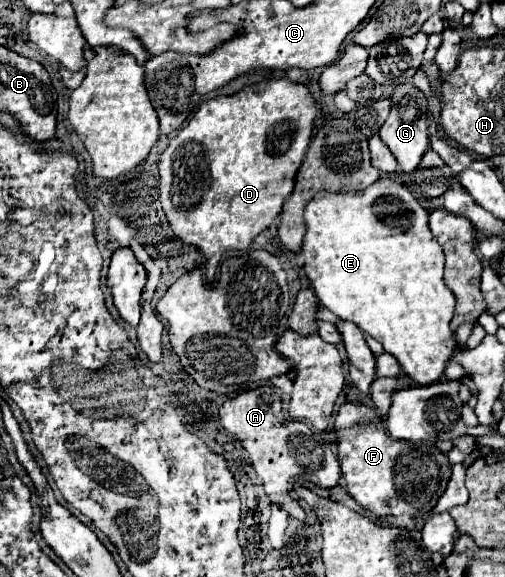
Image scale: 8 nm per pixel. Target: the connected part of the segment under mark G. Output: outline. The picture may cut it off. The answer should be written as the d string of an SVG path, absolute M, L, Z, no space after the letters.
M409 81L409 83L403 83L401 87L397 87L393 93L391 93L391 99L393 99L393 107L391 107L391 113L387 117L387 121L383 123L379 135L381 139L385 141L385 145L391 149L391 153L395 155L397 163L399 163L399 169L403 173L413 173L425 151L429 149L429 119L427 119L427 101L425 101L425 95Z

